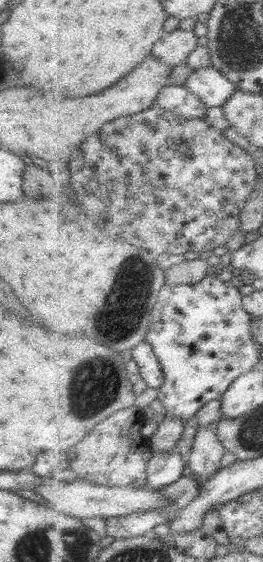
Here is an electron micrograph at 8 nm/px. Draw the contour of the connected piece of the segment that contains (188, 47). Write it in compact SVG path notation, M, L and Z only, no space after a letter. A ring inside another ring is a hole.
M177 28L166 33L158 43L155 43L152 55L169 66L188 64L191 53L198 48L197 35L193 31L183 31Z

